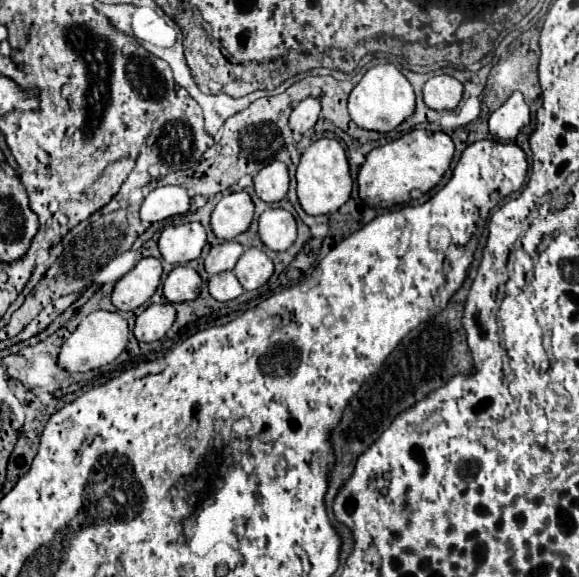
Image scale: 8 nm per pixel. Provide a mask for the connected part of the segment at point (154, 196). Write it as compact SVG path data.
M166 185L154 189L142 203L140 219L144 223L158 223L162 219L184 215L190 209L190 195L180 185Z

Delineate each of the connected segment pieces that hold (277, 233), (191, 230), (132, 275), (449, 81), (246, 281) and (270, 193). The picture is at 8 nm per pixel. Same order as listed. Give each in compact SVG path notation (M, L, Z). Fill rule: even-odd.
M270 207L260 215L258 233L270 251L286 251L296 241L296 219L286 209Z
M200 223L166 227L158 241L162 257L174 265L184 265L188 261L198 259L204 245L206 245L206 231Z
M144 257L130 269L116 285L112 293L112 303L120 311L132 311L144 305L162 279L162 263L156 257Z
M436 75L424 85L424 103L434 111L452 111L462 99L462 83L450 75Z
M256 247L246 249L234 267L234 275L238 277L238 281L246 291L254 291L262 287L272 277L272 273L274 273L274 265L270 257Z
M272 161L254 177L256 193L266 203L282 201L288 193L288 185L290 185L288 167L280 161Z

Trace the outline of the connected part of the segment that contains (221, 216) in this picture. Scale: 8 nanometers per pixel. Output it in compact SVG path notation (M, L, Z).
M232 193L216 205L212 213L212 231L222 241L232 241L244 233L254 219L254 203L248 193Z

